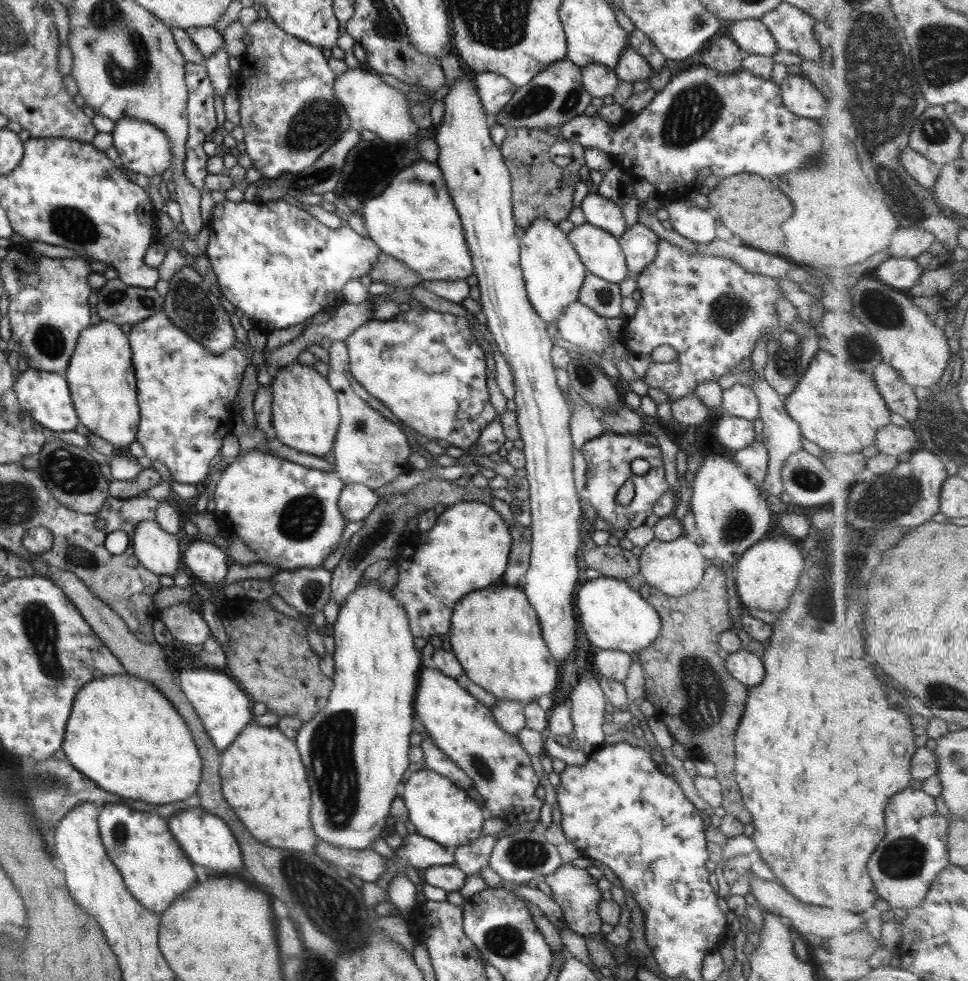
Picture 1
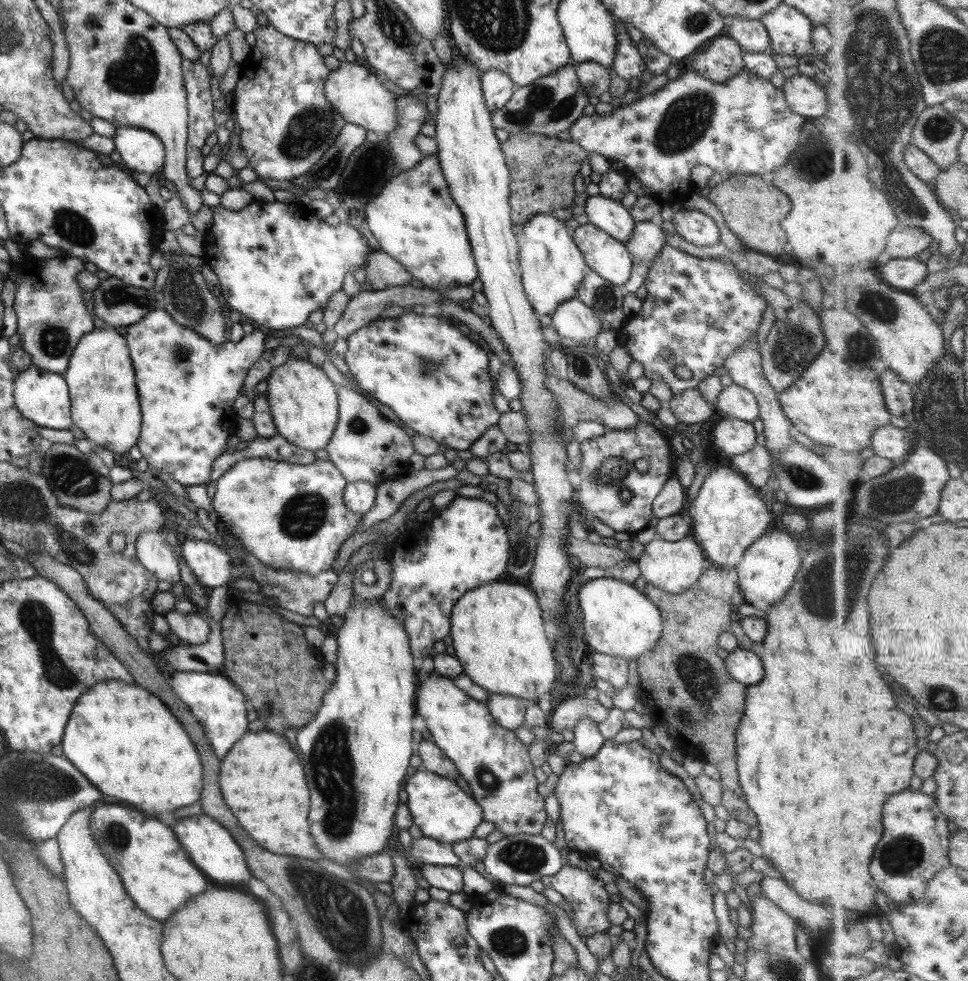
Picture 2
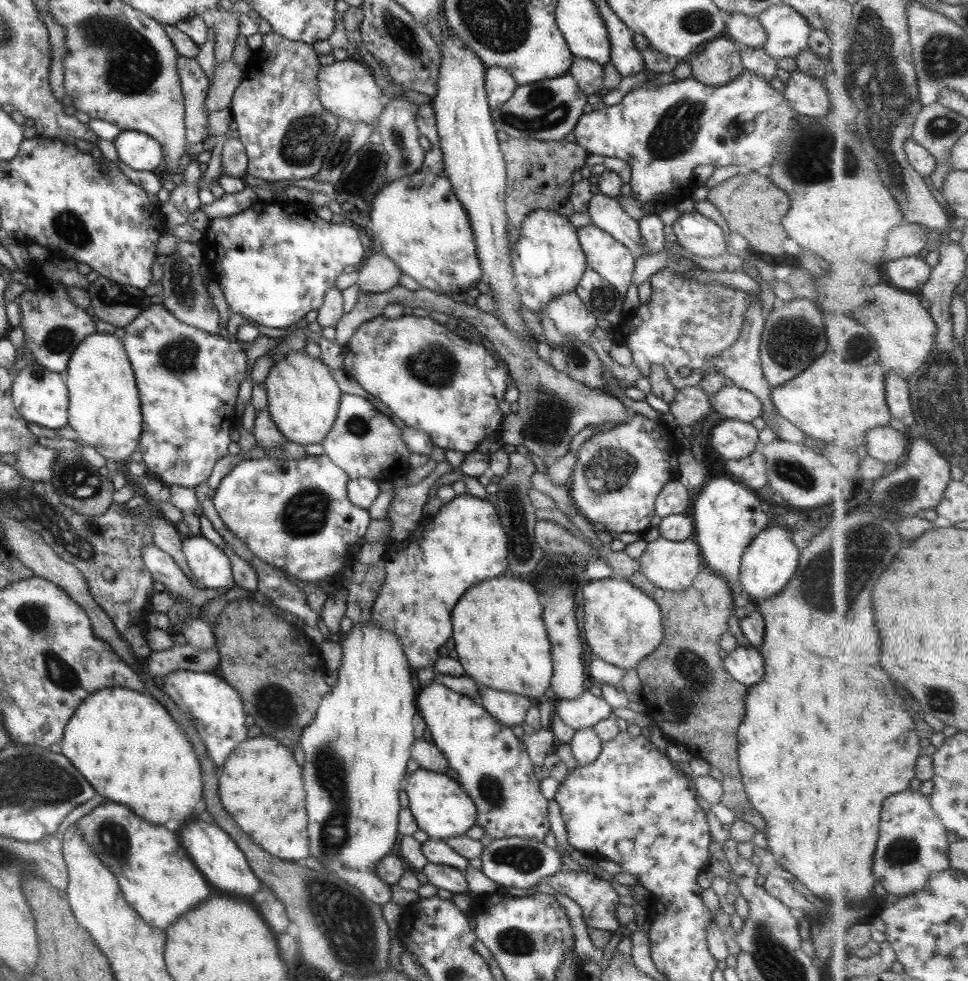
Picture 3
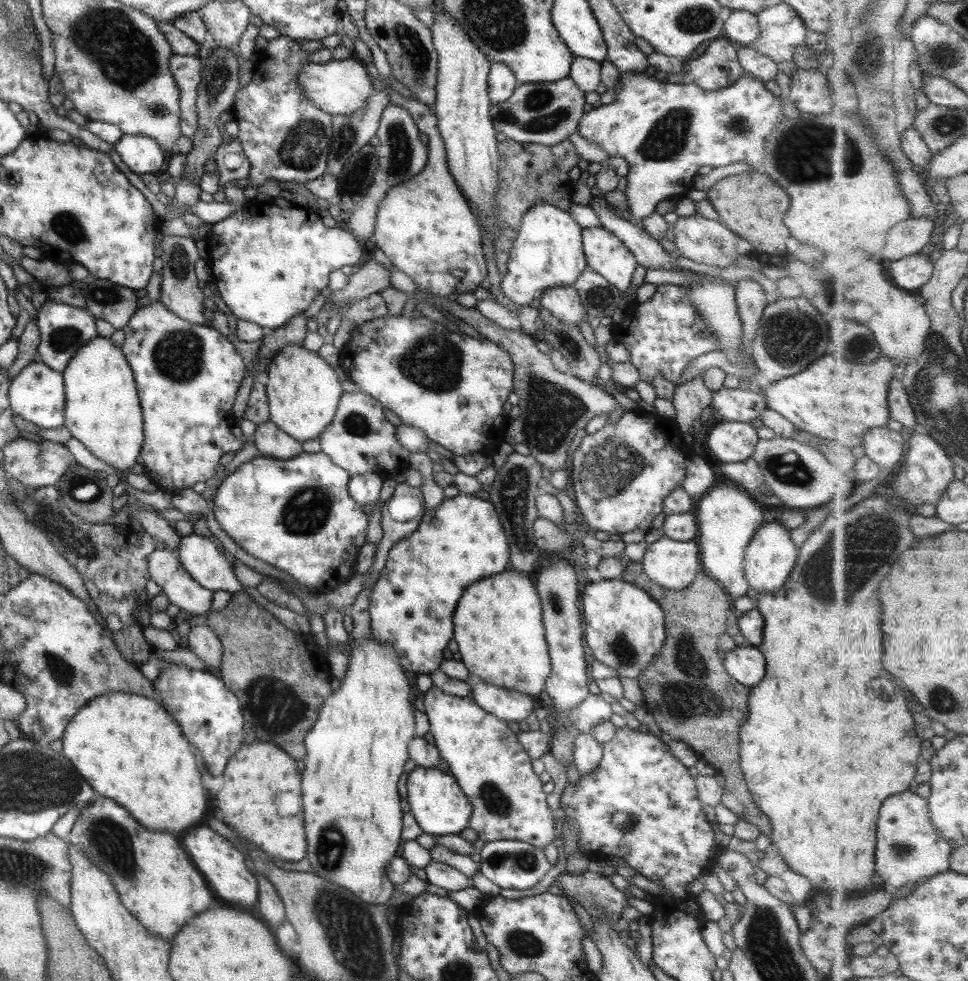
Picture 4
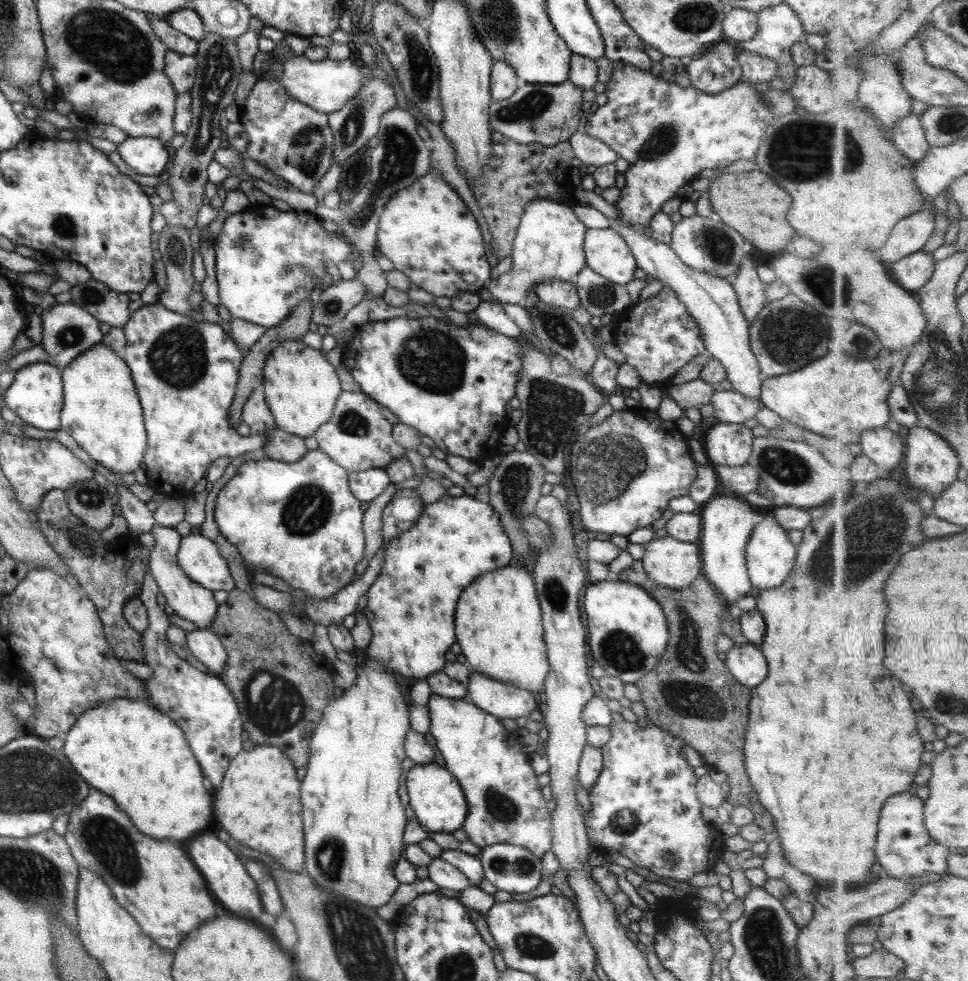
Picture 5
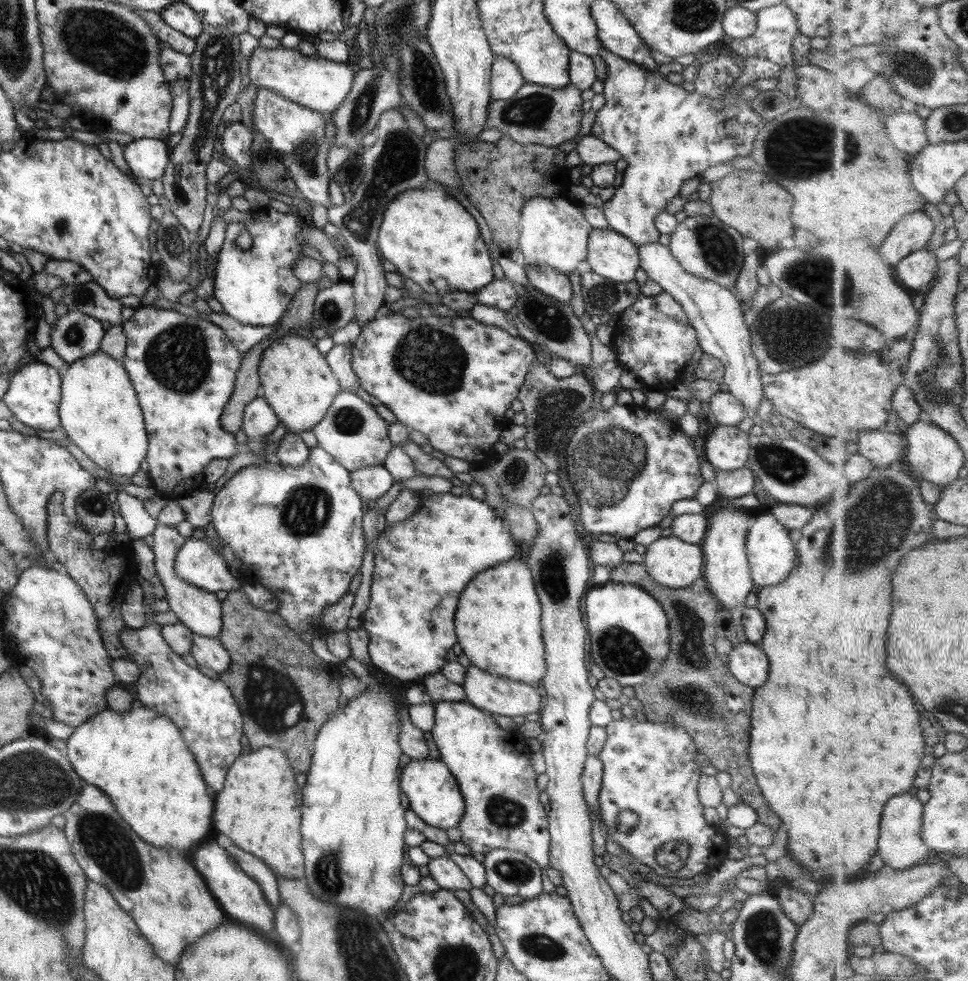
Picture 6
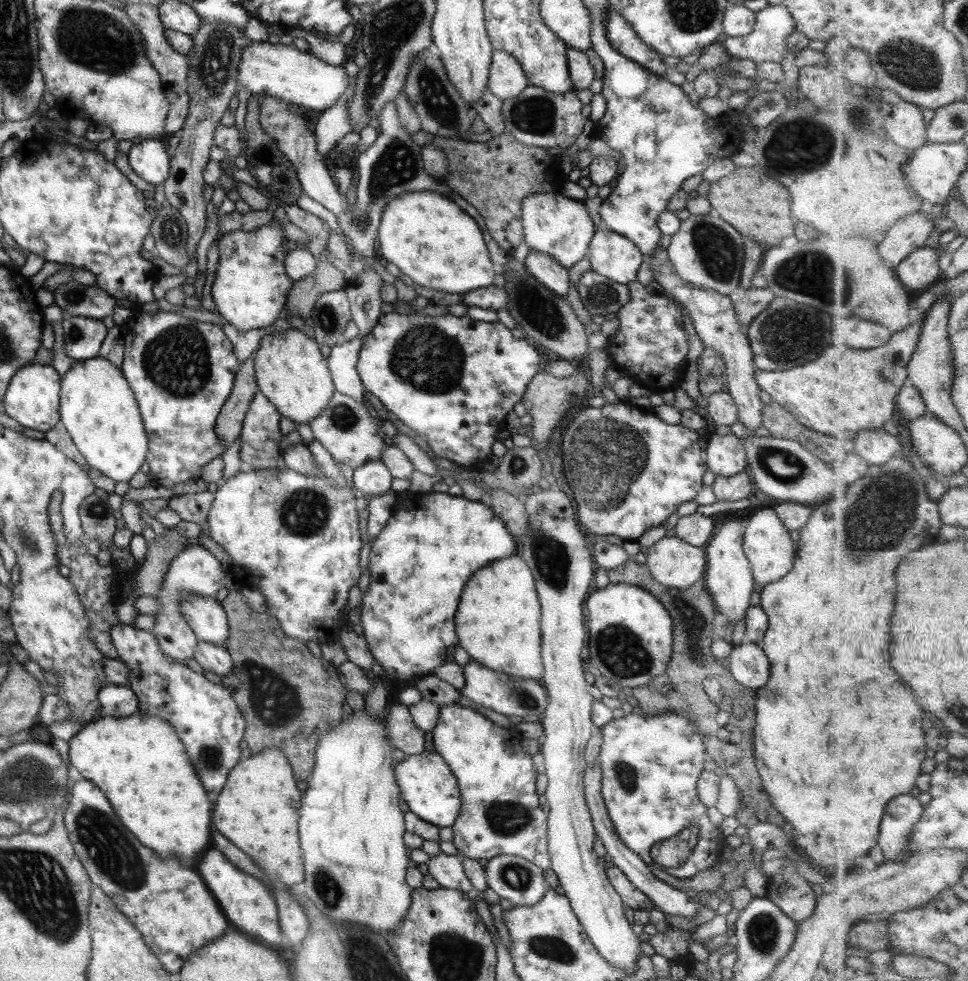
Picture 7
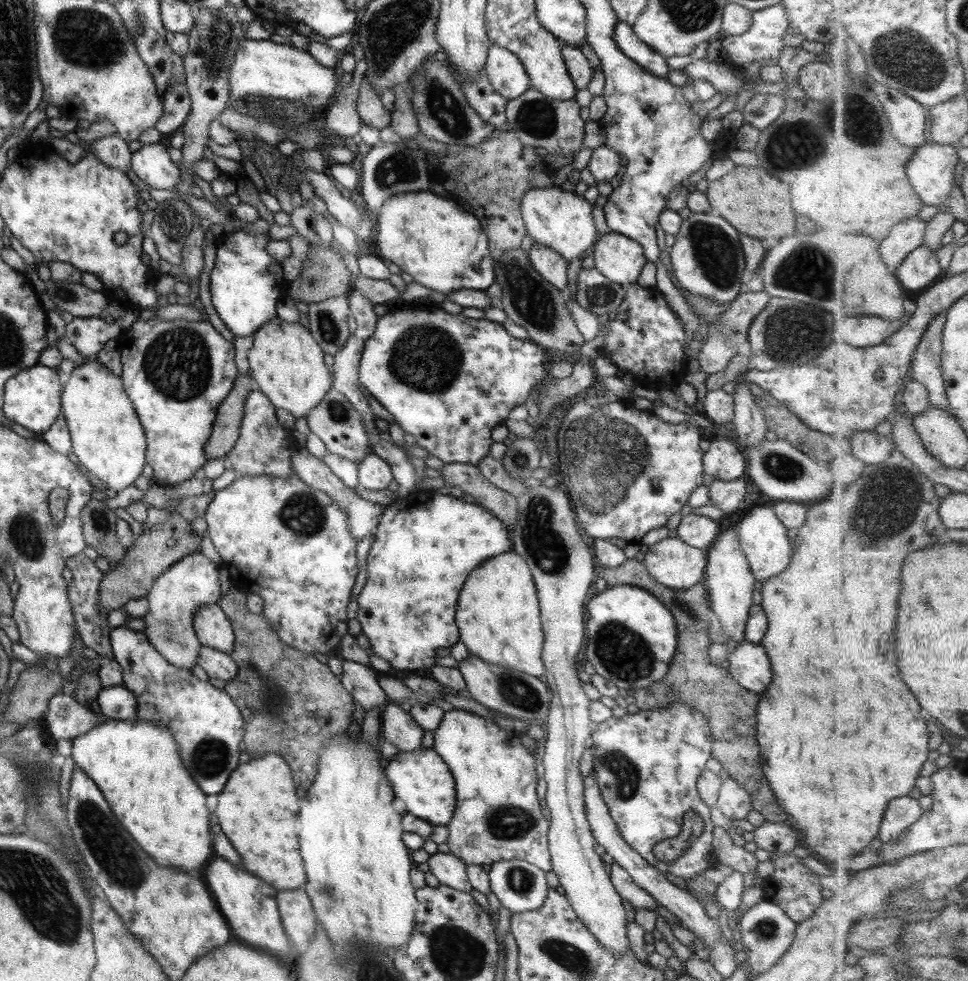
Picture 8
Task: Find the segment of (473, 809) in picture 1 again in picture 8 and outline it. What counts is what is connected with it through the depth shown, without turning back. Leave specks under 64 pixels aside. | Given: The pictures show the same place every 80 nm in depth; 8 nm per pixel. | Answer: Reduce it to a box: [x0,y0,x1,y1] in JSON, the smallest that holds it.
[384,748,456,827]

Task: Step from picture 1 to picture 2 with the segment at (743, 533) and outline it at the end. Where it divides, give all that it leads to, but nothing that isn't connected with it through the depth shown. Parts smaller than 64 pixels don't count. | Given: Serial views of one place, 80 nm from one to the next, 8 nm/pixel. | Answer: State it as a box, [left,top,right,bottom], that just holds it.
[689,465,775,572]

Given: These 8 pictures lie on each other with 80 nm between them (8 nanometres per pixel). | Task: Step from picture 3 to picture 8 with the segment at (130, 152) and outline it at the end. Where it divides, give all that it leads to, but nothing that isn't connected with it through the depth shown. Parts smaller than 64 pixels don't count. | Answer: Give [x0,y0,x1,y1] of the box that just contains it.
[130,141,179,190]

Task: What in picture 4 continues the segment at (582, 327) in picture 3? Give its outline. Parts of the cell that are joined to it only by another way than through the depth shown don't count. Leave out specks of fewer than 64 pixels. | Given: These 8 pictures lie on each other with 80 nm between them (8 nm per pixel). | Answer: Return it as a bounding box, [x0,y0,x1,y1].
[540,286,587,326]

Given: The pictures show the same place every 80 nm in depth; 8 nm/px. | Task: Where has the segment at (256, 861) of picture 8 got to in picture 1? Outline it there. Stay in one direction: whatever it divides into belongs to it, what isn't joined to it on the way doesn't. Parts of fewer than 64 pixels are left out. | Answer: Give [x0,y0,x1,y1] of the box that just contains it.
[218,722,317,854]

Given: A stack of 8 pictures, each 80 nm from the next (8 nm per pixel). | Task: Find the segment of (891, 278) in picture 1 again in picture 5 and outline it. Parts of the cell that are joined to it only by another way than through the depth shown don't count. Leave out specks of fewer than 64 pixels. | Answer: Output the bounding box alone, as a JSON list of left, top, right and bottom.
[889,251,936,291]

